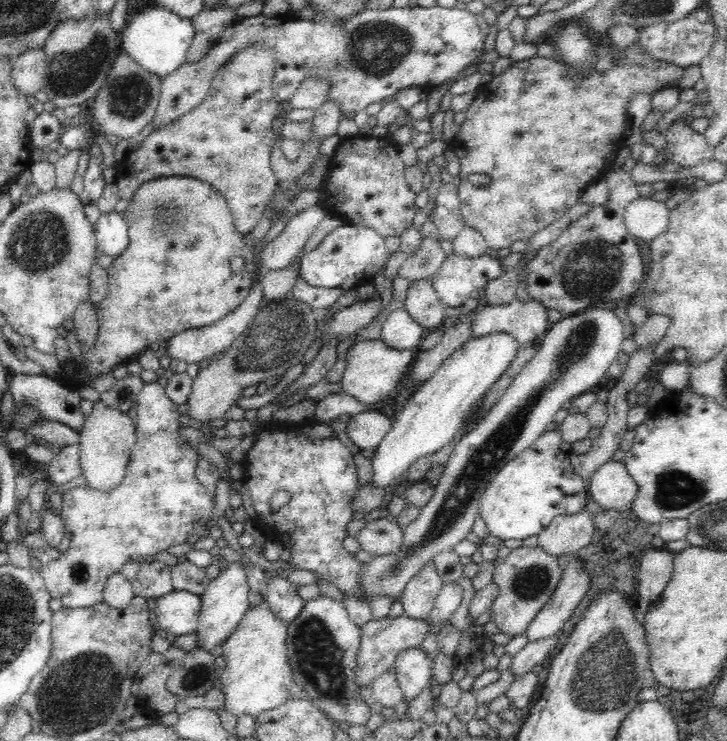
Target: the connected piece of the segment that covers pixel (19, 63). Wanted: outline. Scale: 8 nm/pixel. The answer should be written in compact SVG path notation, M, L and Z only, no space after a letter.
M43 48L26 50L13 59L11 82L18 92L34 95L42 90L47 62Z

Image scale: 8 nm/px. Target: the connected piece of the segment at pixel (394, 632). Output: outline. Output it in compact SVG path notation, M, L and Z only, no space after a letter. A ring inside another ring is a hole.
M401 615L399 617L384 617L380 620L371 619L359 627L360 646L356 654L355 683L362 686L370 686L372 682L387 671L393 670L395 660L402 650L421 646L426 636L426 623L424 621Z

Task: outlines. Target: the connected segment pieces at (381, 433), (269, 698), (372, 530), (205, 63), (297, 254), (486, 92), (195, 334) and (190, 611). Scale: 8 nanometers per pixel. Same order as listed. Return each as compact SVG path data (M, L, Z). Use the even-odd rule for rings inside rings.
M367 411L352 415L347 422L347 434L354 450L376 449L390 431L392 418L378 411Z
M266 599L256 606L249 607L238 623L236 630L223 644L223 657L226 667L219 674L222 680L222 693L226 711L236 716L249 714L255 717L265 710L282 706L290 696L293 675L286 648L285 621L272 613Z
M383 518L366 523L356 538L362 550L380 556L396 554L402 547L404 532L395 520Z
M371 5L370 7L364 8L362 12L354 14L350 20L346 20L346 22L342 22L342 24L327 19L317 22L314 19L300 20L289 16L267 17L262 13L257 16L242 18L222 32L222 36L219 36L215 46L212 47L202 59L199 59L197 62L185 63L182 67L178 67L174 72L161 78L161 97L151 123L154 129L168 126L168 124L172 123L174 120L178 120L182 114L190 112L190 110L196 108L196 106L204 100L206 94L208 94L209 86L211 85L212 78L214 78L214 74L216 74L216 70L220 70L220 68L224 67L233 58L233 55L236 55L239 51L244 51L253 45L254 47L262 45L262 47L268 47L274 51L274 61L276 61L276 64L273 66L274 76L272 86L274 96L279 102L282 100L289 101L305 78L324 77L326 81L330 81L330 90L328 90L328 98L326 98L326 101L338 101L338 103L340 103L340 106L338 107L340 107L341 118L348 118L348 116L354 116L354 114L360 112L360 110L365 110L365 108L373 102L380 102L383 99L391 100L392 96L397 92L400 92L400 89L413 86L431 89L444 83L448 78L456 76L460 70L472 65L475 62L475 59L483 53L483 45L488 34L488 29L489 25L486 23L486 19L482 17L482 13L474 14L467 9L458 9L456 7L444 8L439 5L432 6L432 8L424 8L420 5L413 8L409 6L404 8L394 8L392 6L388 9L380 9L378 5Z
M318 203L292 216L283 231L261 252L262 268L265 271L278 270L291 265L292 261L300 262L303 246L327 214Z
M534 56L529 60L521 62L514 62L511 67L506 69L499 75L492 76L492 80L480 85L476 98L472 104L467 108L464 122L459 126L459 131L455 137L448 142L451 150L456 152L459 163L461 164L461 171L459 177L461 178L460 186L458 186L460 212L466 225L471 226L474 230L482 233L484 240L488 247L498 250L500 248L509 248L510 244L516 240L529 240L530 236L534 236L538 230L542 231L546 226L550 226L552 222L558 220L571 206L579 202L581 193L592 182L599 180L604 175L606 170L606 160L616 154L622 146L625 146L624 131L629 128L630 119L628 119L628 107L630 102L634 100L634 96L638 94L656 94L659 90L676 87L680 83L680 79L684 74L684 67L678 67L670 62L658 61L646 66L625 66L621 62L609 70L598 72L598 70L590 69L585 77L582 73L578 73L576 69L570 67L562 62L556 62L552 58L540 58ZM472 173L488 174L491 182L488 187L475 187L468 182L468 175Z
M258 280L251 284L249 293L246 295L244 302L226 314L224 318L213 322L208 326L202 326L195 329L188 329L174 334L166 340L166 353L171 359L180 359L190 364L198 363L204 358L218 355L228 348L235 338L248 328L249 324L253 322L255 316L265 307L264 293L262 290L262 281Z
M172 591L151 602L158 626L170 637L190 634L197 627L201 611L201 595L188 591Z

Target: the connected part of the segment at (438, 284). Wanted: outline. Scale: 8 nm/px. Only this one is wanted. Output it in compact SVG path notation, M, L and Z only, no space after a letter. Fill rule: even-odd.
M452 252L429 278L445 306L458 308L473 290L482 291L486 283L505 273L501 259L492 258L487 253L464 258Z

